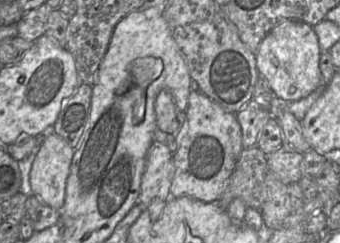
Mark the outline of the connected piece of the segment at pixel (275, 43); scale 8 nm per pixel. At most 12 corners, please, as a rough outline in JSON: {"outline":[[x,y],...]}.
{"outline":[[283,20],[261,41],[256,66],[276,98],[322,84],[313,27]]}

